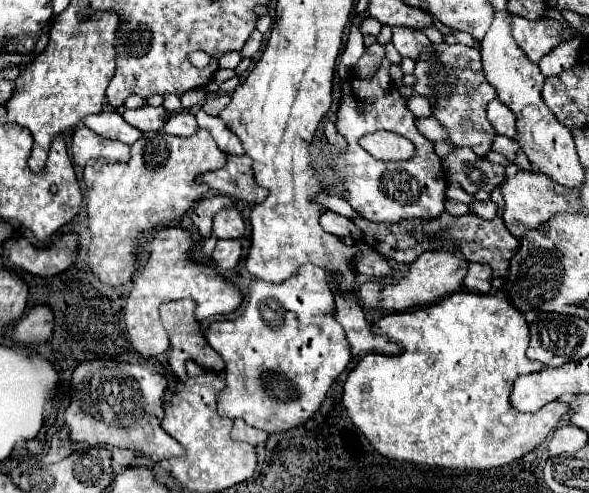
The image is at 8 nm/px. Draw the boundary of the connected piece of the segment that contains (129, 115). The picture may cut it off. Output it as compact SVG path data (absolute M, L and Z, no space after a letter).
M146 104L146 106L142 106L142 108L138 108L138 110L124 110L124 120L130 124L130 126L134 126L134 128L138 128L138 130L142 130L142 132L150 132L150 130L162 130L164 128L164 124L168 122L168 112L162 108L162 106L150 106L150 104Z

